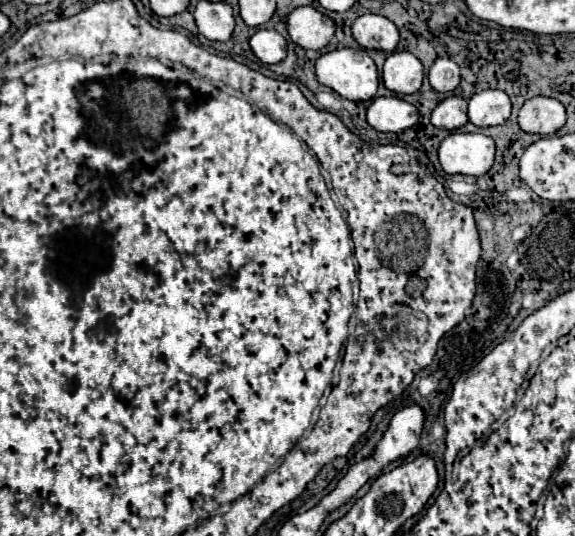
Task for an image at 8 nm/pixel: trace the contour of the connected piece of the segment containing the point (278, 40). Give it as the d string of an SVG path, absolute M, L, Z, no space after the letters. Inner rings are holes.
M260 29L250 37L250 47L262 63L280 63L286 57L286 39L276 29Z

